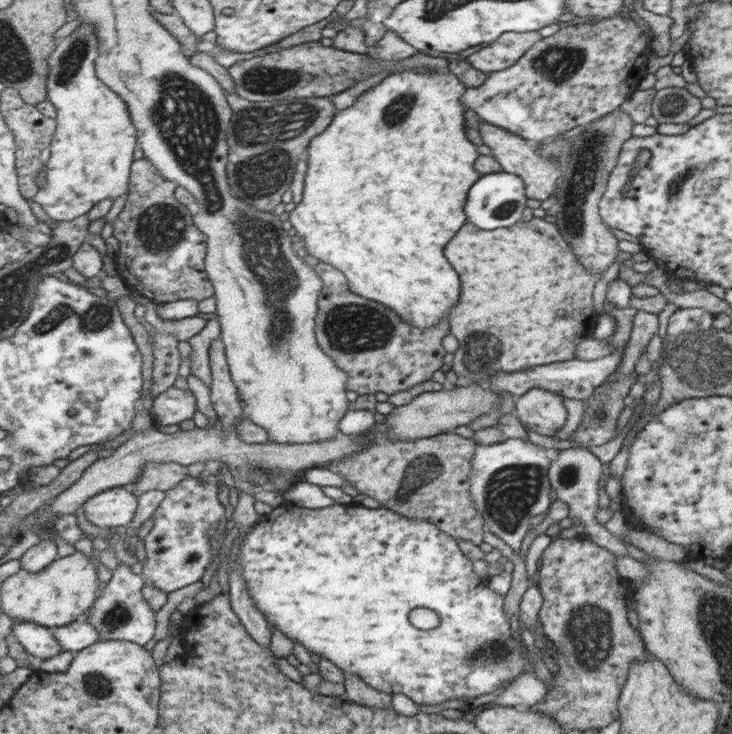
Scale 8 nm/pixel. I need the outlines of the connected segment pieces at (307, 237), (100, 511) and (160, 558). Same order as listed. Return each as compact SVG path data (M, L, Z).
M419 68L406 69L386 76L379 84L376 84L368 91L358 95L358 99L346 109L339 110L332 117L332 123L326 127L324 132L312 138L306 150L308 160L307 173L304 177L304 188L302 200L298 206L290 211L289 221L292 223L292 232L302 238L305 247L310 255L318 258L319 262L328 263L338 271L344 272L343 276L348 278L350 290L370 301L388 304L392 311L398 313L404 321L419 329L428 329L432 325L440 324L444 320L442 316L448 314L448 308L454 306L460 292L460 280L458 274L452 270L448 260L444 258L442 250L450 242L450 238L464 226L464 203L468 197L470 187L481 177L481 174L474 168L474 162L478 158L478 150L466 137L466 118L464 112L466 106L460 101L467 86L450 70L424 71Z
M116 487L88 498L82 506L87 520L100 528L130 524L138 512L139 498L129 487Z
M213 469L206 474L206 482L199 482L198 477L185 476L184 480L165 491L166 497L161 499L158 508L153 512L154 525L145 536L146 564L143 566L143 578L150 579L149 586L157 587L167 593L180 590L204 576L211 563L212 553L216 548L213 529L224 516L225 506L218 501L220 478Z

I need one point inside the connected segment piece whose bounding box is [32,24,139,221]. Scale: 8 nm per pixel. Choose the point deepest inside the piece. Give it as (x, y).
(92, 149)

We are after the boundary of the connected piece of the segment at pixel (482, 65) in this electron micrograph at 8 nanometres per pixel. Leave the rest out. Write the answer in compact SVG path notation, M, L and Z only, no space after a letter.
M538 31L507 32L501 34L488 46L471 54L466 60L480 72L491 73L504 70L514 65L540 39L542 36Z

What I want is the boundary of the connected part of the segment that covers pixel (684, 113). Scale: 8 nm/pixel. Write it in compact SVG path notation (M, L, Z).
M685 87L657 90L652 101L652 116L659 123L687 123L702 110L701 99Z

